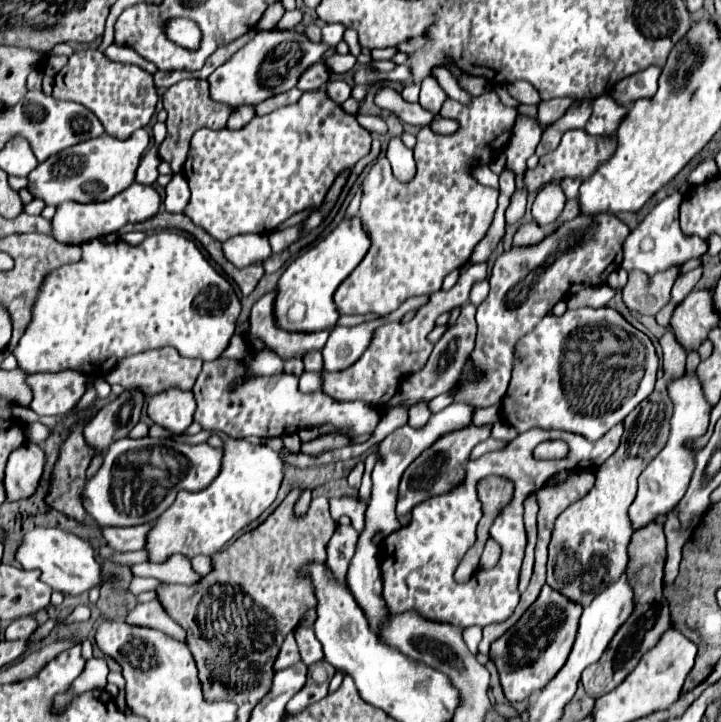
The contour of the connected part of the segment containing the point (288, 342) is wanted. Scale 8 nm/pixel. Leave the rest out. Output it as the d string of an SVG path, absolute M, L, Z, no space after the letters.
M272 290L252 306L248 338L258 336L264 346L276 350L280 358L302 358L308 350L322 350L330 332L288 332L278 328L274 322L274 298L276 292Z

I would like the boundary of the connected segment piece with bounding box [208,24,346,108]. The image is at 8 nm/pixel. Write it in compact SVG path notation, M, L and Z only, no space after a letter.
M326 24L322 28L322 40L310 42L300 28L288 28L288 30L270 30L270 32L258 32L244 48L240 48L226 64L216 68L210 74L210 96L212 100L220 104L232 104L234 108L250 104L256 106L262 100L288 92L296 86L300 76L316 62L322 60L324 52L328 48L336 48L336 44L342 40L344 34L342 24Z

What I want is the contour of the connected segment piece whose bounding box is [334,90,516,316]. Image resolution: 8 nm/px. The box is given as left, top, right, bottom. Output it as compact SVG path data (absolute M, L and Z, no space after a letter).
M488 90L482 96L472 98L470 106L462 106L460 102L454 102L452 98L448 98L444 102L444 108L440 110L440 114L444 118L458 120L460 130L452 136L436 134L430 128L422 128L418 132L418 136L416 136L418 144L414 148L416 176L410 182L406 182L406 184L398 182L392 176L392 168L386 158L378 158L364 180L360 218L364 220L364 226L370 234L372 248L368 250L368 256L364 256L364 260L356 266L352 276L348 276L348 280L344 280L344 284L340 284L340 288L334 292L334 302L336 302L336 310L340 312L340 316L368 314L368 312L386 316L386 314L394 312L410 296L438 292L442 288L444 278L452 270L462 268L468 262L474 246L486 236L486 232L492 224L498 190L478 184L468 172L474 166L490 164L492 158L500 154L502 140L504 140L504 146L508 144L510 130L516 122L516 108L504 106L500 102L498 94L494 90Z

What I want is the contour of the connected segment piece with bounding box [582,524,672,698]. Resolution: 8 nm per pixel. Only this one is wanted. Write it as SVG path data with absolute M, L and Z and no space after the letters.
M648 524L648 528L636 532L632 536L628 556L630 556L628 576L636 592L636 608L632 616L624 622L624 626L616 632L614 640L608 644L602 658L596 664L590 664L582 672L582 684L592 698L600 698L612 692L622 682L622 678L628 676L636 660L640 660L640 652L652 648L652 644L656 644L656 640L672 626L668 600L662 594L662 576L664 576L664 562L666 562L666 538L664 538L662 524Z

